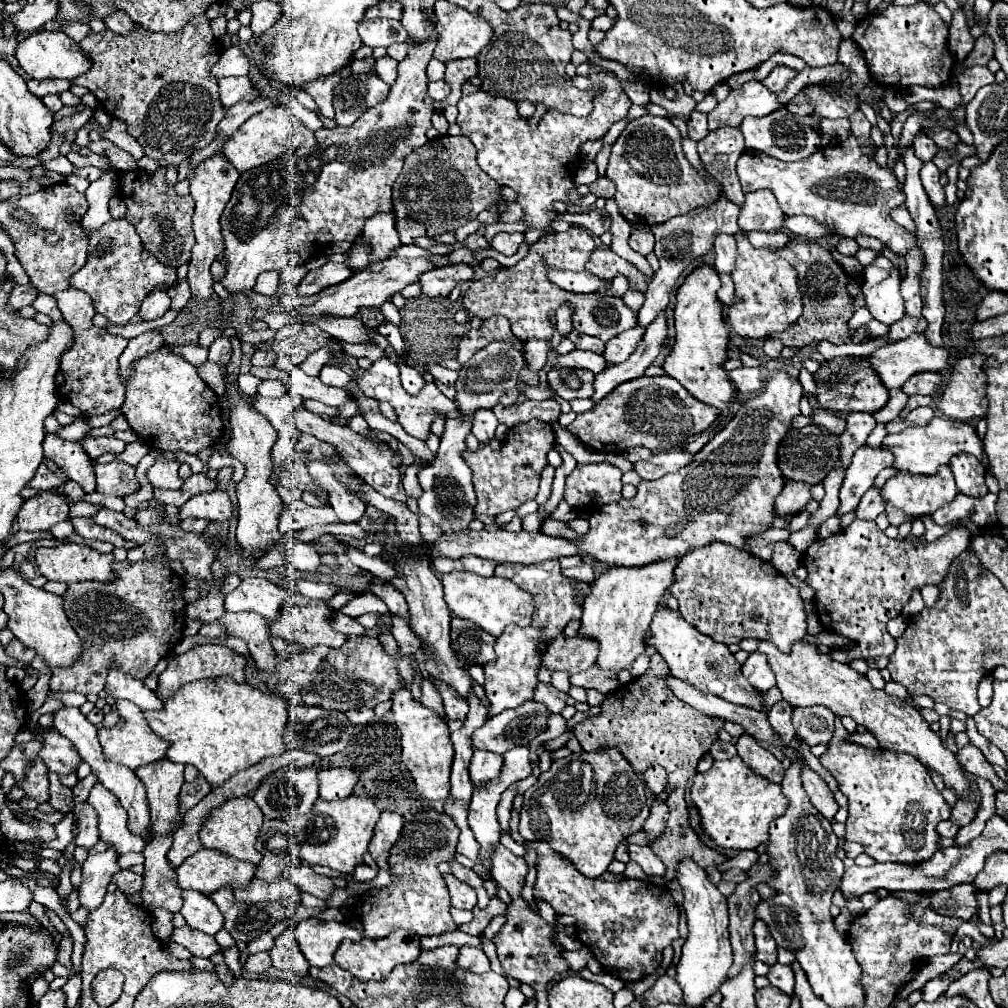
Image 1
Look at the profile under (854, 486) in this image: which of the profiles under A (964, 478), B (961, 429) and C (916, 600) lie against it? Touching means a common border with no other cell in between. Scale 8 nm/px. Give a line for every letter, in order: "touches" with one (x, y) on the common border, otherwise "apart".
A: apart
B: touches (889, 451)
C: apart

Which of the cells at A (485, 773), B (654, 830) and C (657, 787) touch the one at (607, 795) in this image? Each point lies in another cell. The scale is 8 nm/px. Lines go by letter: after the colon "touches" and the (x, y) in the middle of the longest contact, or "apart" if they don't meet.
A: apart
B: touches (649, 814)
C: touches (643, 782)

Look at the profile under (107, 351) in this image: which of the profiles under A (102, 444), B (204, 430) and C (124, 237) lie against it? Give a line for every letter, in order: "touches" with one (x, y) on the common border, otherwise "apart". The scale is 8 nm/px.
A: apart
B: touches (124, 397)
C: touches (87, 294)

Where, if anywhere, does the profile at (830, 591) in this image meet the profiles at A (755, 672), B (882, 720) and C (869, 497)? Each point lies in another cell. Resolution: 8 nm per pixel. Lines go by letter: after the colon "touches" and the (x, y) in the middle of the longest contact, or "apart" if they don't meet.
A: apart
B: touches (837, 660)
C: touches (864, 519)

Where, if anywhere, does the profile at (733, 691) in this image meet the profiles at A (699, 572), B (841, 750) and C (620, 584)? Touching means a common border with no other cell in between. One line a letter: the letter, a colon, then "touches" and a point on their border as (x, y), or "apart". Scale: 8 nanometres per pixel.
A: touches (699, 630)
B: apart
C: touches (650, 624)

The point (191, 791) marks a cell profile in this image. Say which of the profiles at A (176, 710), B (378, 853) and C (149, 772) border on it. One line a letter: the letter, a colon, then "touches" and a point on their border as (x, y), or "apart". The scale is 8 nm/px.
A: touches (200, 773)
B: apart
C: touches (180, 790)

